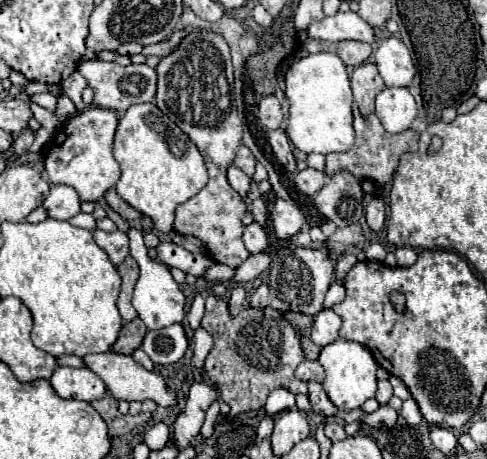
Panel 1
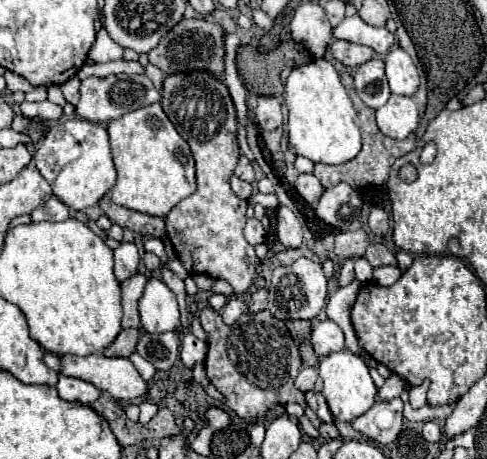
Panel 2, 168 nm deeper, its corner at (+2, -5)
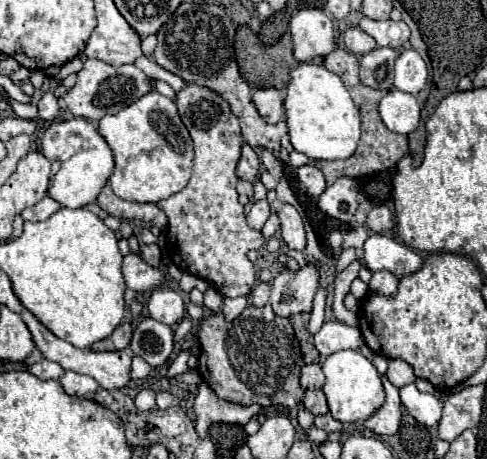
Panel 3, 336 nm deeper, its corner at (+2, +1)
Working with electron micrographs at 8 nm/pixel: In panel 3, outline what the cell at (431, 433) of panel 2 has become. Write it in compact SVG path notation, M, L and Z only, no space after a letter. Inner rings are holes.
M414 383L404 385L400 389L402 405L408 409L408 413L424 427L434 427L440 421L442 415L442 393L420 393Z

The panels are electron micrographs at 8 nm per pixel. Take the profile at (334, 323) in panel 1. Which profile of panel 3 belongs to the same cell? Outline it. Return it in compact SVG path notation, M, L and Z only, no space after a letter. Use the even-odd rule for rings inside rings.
M326 321L314 335L314 343L320 355L326 357L342 349L360 349L364 345L364 339L358 327L350 327L342 321Z

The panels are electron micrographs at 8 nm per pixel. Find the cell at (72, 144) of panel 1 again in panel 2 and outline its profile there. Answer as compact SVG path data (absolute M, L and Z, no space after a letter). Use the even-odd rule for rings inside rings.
M60 119L50 127L40 149L34 155L40 175L52 185L52 193L62 199L72 211L82 211L96 205L116 183L116 169L110 155L108 131L100 123L86 119Z

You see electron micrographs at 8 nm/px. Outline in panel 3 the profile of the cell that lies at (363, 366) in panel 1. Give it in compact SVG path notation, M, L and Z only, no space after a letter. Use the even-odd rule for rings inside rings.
M338 351L328 355L326 361L322 363L322 371L326 375L322 391L328 399L330 413L336 421L342 423L364 421L366 417L370 417L370 413L374 413L374 409L378 409L378 405L382 405L384 387L380 381L380 373L360 351Z

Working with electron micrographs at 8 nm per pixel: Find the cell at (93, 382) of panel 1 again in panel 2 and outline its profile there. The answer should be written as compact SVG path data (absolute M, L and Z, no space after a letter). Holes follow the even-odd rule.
M62 375L56 389L64 401L82 403L82 405L92 405L100 397L100 391L92 383L76 379L76 377L64 377Z

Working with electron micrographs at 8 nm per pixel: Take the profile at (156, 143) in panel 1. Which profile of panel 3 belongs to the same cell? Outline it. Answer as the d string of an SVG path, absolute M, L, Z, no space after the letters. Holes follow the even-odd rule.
M156 89L120 113L100 119L98 131L114 153L116 169L110 177L110 187L116 197L136 203L158 203L188 185L194 159L192 139L180 121L174 101L160 95Z

